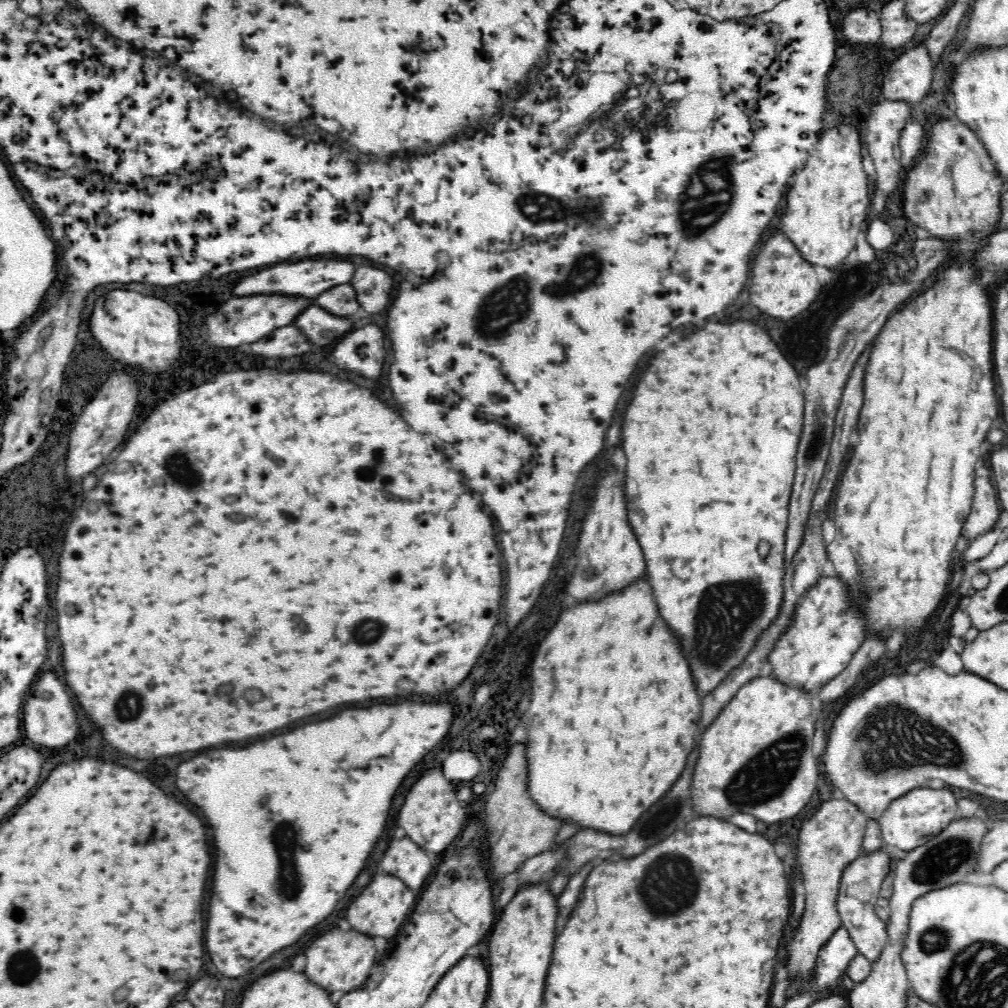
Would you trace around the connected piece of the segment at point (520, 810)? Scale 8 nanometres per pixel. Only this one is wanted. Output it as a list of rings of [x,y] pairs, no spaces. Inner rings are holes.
[[[516,744],[510,748],[508,758],[496,778],[496,790],[488,796],[482,814],[482,825],[485,829],[485,840],[489,847],[489,866],[491,878],[505,877],[512,872],[520,862],[532,858],[548,850],[555,844],[555,838],[562,822],[558,818],[546,816],[536,804],[532,802],[528,790],[528,762],[524,754],[526,746]]]

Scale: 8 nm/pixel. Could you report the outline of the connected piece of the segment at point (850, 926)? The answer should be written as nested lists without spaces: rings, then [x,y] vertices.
[[[884,846],[875,850],[862,849],[842,872],[837,909],[839,910],[844,930],[856,945],[860,955],[864,955],[870,962],[880,956],[880,950],[888,944],[886,924],[880,920],[874,911],[874,906],[883,903],[879,890],[890,870],[890,858],[886,855]]]

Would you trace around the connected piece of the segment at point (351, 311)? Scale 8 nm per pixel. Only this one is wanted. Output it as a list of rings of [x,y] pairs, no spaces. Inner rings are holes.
[[[341,284],[317,296],[316,304],[338,318],[360,318],[360,303],[352,285]]]

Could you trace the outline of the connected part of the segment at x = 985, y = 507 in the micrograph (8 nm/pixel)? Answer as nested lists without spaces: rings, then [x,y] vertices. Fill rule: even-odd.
[[[985,467],[975,472],[972,506],[961,533],[961,538],[968,543],[990,532],[996,526],[1002,511],[990,476],[991,470]]]

